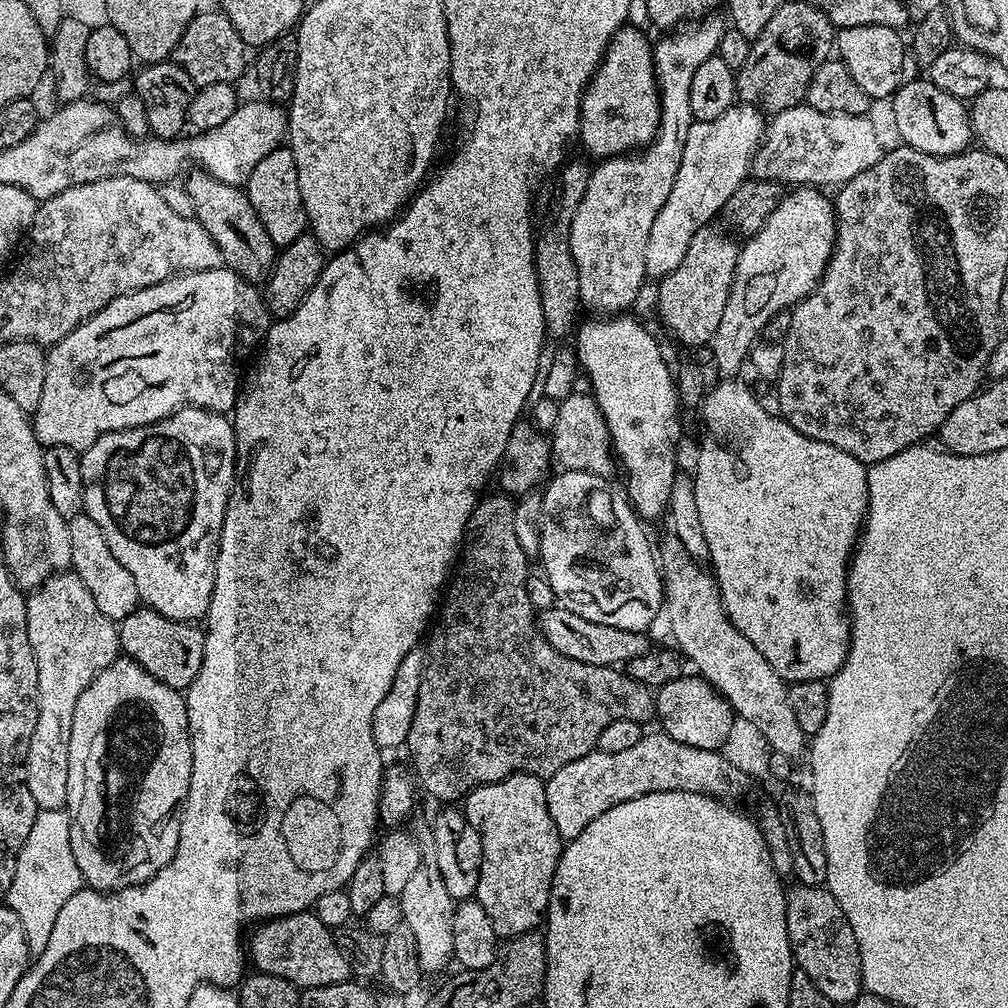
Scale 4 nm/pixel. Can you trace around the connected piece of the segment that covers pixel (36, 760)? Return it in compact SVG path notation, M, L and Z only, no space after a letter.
M71 570L58 572L31 589L26 603L28 637L38 662L38 722L28 747L26 782L37 809L58 810L66 805L70 730L78 694L121 655L120 634Z

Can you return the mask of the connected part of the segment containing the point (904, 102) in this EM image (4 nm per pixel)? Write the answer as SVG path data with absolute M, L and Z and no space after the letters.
M927 78L910 80L901 83L900 87L896 89L896 93L890 98L892 124L896 127L897 134L904 139L901 141L907 147L922 150L926 154L934 154L935 156L953 156L959 152L968 151L974 137L965 101L959 100L954 94L946 94L946 90L938 90L938 86L934 86L932 81Z

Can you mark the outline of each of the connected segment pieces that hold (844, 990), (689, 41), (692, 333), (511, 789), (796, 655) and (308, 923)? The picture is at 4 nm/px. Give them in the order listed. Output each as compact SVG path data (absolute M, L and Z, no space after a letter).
M797 883L795 887L789 887L786 892L788 898L786 902L786 926L788 927L788 937L790 938L795 967L799 971L810 974L810 982L814 982L814 986L818 986L818 990L822 990L822 994L826 994L826 998L830 998L830 1002L834 1002L837 1006L849 1006L862 995L864 987L862 958L858 950L858 942L854 938L854 930L848 919L842 914L834 894L830 894L827 887L815 888L801 883Z
M709 14L699 22L677 27L669 31L654 44L652 57L656 67L656 85L660 87L660 130L651 144L643 150L633 151L623 156L609 156L599 161L590 174L590 182L586 186L586 194L582 194L582 202L578 202L578 210L574 210L574 218L570 226L570 250L574 254L574 266L578 266L578 290L580 303L585 309L593 308L596 314L620 314L636 300L640 287L646 283L644 263L646 262L646 238L650 238L650 226L654 226L654 218L658 218L658 210L670 198L670 186L674 186L674 176L678 174L678 162L682 162L682 146L686 142L686 134L693 124L690 110L690 85L694 83L694 74L698 66L706 62L706 58L717 55L722 42L722 34L726 31L726 20L723 15Z
M716 227L698 230L698 234L690 238L690 247L682 262L659 281L660 289L656 292L656 308L665 326L692 348L711 345L718 322L722 322L722 310L726 310L726 298L730 298L730 286L738 266L741 245L735 244L723 227Z
M507 776L486 786L478 786L462 801L462 811L468 825L480 834L482 858L476 887L475 900L486 910L490 926L494 926L497 937L511 938L527 932L535 932L545 923L550 890L554 882L556 867L560 861L562 841L554 818L550 818L550 806L546 806L545 781L538 776Z
M720 380L707 389L698 408L700 420L704 423L704 437L700 440L700 453L696 456L696 473L690 476L698 504L698 519L702 522L702 534L709 547L710 568L716 577L730 622L734 622L747 640L754 642L758 654L774 666L785 682L827 681L839 670L842 662L846 662L852 637L852 622L848 619L848 565L852 562L852 553L860 539L868 510L868 468L861 460L854 458L854 454L846 454L846 450L838 450L838 446L830 446L830 442L815 440L794 430L794 426L790 426L783 416L772 412L767 412L740 380Z
M315 911L278 916L275 920L257 923L252 930L252 937L246 940L246 956L255 971L286 978L298 990L340 984L353 975L348 957L336 944L333 929L318 922Z

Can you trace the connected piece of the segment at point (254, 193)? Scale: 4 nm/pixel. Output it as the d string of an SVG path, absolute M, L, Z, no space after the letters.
M281 146L266 154L266 158L262 158L258 166L254 166L246 191L250 198L250 206L254 206L254 214L258 214L262 226L266 226L266 234L270 234L277 249L282 249L299 236L305 235L308 215L302 202L302 190L298 190L298 170L294 166L291 148Z

